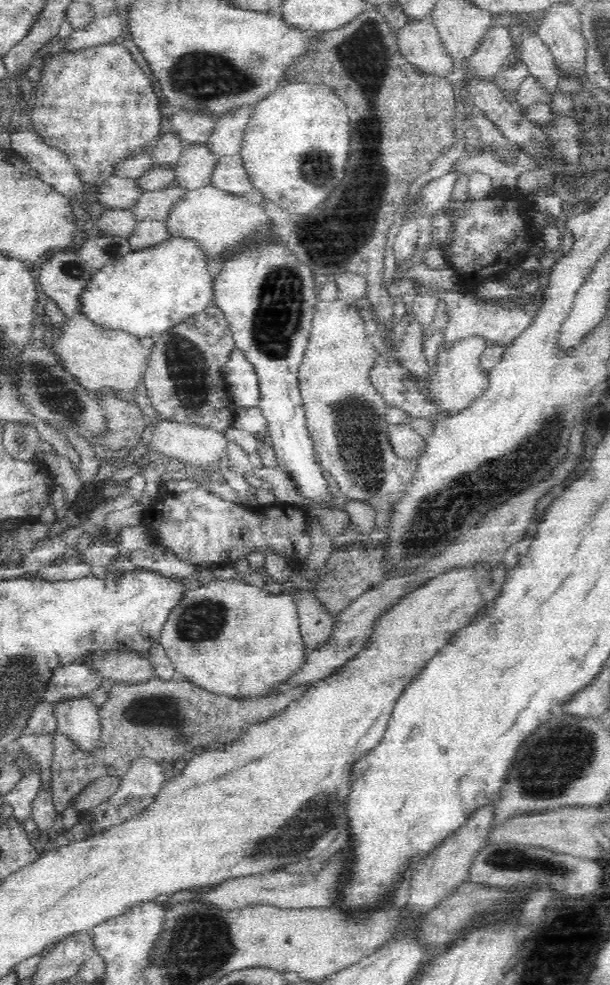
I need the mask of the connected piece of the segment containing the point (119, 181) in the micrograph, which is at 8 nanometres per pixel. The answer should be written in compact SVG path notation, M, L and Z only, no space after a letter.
M116 175L110 176L102 184L88 186L89 191L96 189L98 202L109 209L130 209L142 194L142 189L136 185L136 179L120 178Z

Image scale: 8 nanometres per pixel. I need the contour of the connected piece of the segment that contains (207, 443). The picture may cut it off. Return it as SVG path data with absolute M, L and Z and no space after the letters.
M161 420L155 424L154 433L150 438L149 446L145 450L162 453L162 456L176 458L179 462L206 466L216 466L221 459L227 457L227 441L223 433L217 432L212 427L195 426L179 421Z

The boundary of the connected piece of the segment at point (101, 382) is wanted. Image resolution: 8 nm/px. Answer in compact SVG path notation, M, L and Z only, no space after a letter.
M83 312L66 317L64 330L58 334L53 333L54 342L49 347L62 366L76 377L80 386L88 390L111 387L123 396L136 399L136 384L143 378L144 360L149 354L140 339L118 328L104 328Z

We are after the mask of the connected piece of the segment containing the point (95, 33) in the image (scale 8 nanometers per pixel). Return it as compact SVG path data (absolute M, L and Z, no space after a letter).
M113 13L109 16L95 18L86 28L74 29L65 40L65 52L84 50L98 44L114 43L115 39L127 37L124 30L124 20L120 15Z

